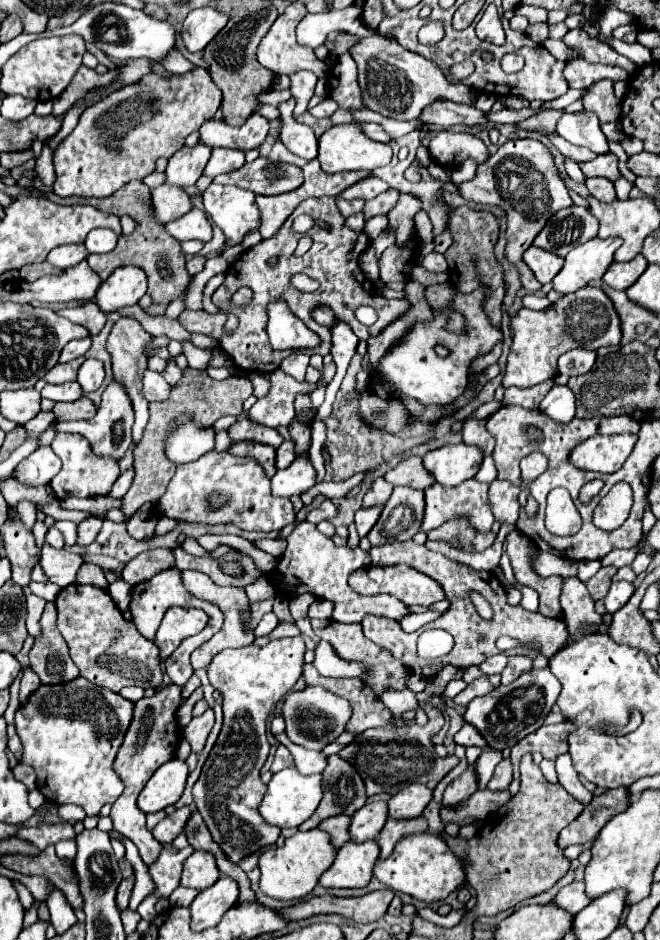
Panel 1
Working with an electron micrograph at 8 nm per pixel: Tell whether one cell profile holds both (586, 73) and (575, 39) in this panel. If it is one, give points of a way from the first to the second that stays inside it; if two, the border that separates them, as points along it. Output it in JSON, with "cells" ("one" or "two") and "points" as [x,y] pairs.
{"cells":"two","points":[[578,59],[585,60],[585,62],[591,64],[606,64],[621,67],[623,70],[626,70],[626,73],[628,74],[628,81]]}

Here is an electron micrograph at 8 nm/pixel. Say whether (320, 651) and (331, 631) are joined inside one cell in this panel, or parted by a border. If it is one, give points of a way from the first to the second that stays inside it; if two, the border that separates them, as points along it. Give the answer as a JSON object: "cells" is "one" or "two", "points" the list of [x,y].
{"cells":"two","points":[[321,640],[326,640],[326,643],[333,647],[337,656],[346,660],[346,663],[362,663],[364,674],[360,678]]}

